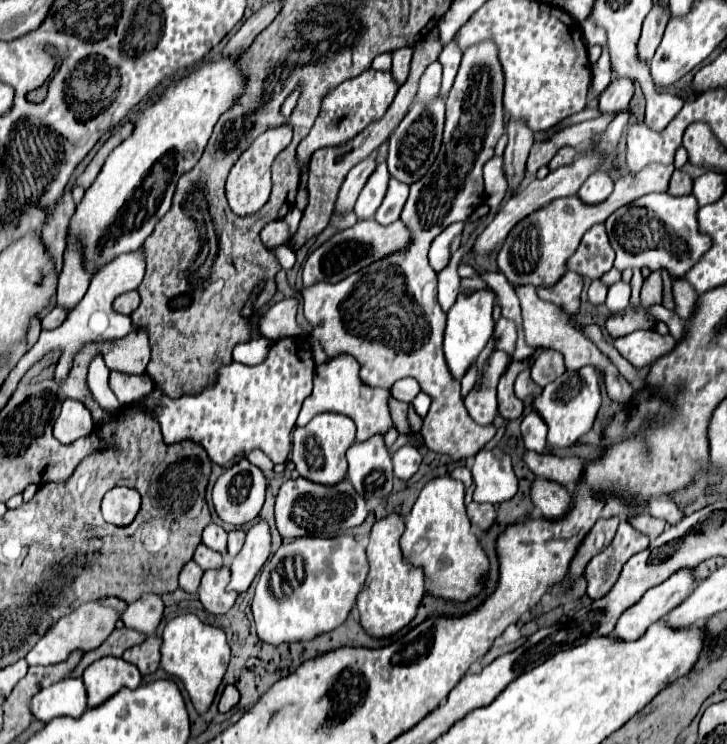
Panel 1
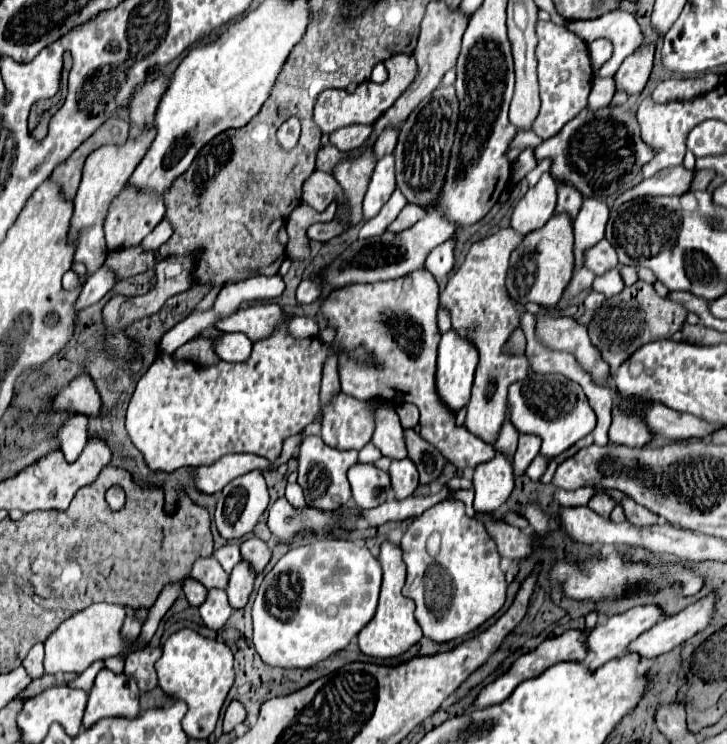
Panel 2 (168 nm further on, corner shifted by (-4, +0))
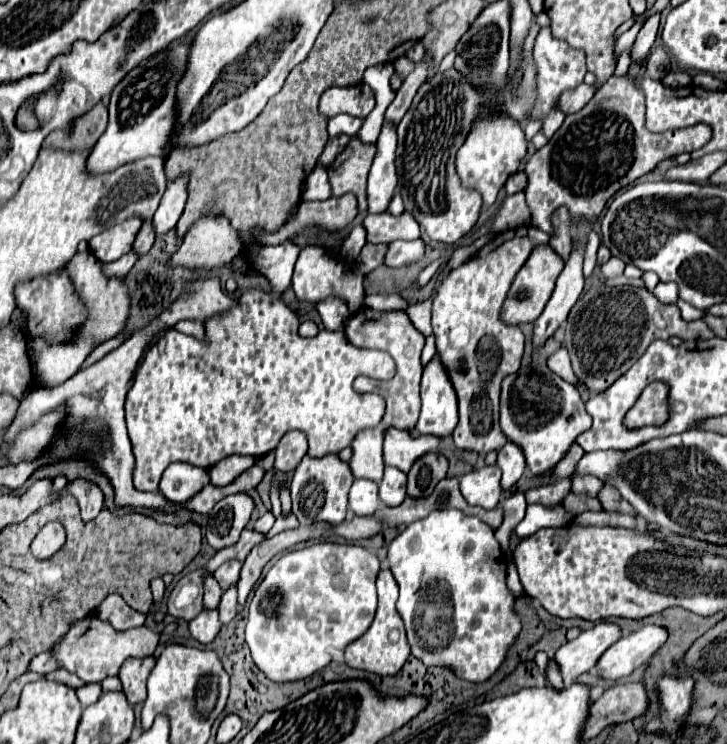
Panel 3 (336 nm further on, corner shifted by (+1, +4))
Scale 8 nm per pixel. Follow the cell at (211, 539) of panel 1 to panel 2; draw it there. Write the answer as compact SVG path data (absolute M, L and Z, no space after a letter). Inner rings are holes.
M225 544L225 546L221 546L221 548L217 548L217 550L215 550L215 554L213 554L213 556L221 562L221 566L223 566L227 572L231 572L231 570L233 570L233 566L241 560L239 546L237 546L237 544Z

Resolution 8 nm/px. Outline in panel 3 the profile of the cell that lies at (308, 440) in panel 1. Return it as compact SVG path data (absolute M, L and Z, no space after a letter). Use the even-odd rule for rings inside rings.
M328 454L324 458L308 458L298 464L294 478L290 482L292 490L292 512L298 518L300 526L312 526L316 522L340 524L346 518L348 506L348 490L354 482L350 466L342 462L336 454Z

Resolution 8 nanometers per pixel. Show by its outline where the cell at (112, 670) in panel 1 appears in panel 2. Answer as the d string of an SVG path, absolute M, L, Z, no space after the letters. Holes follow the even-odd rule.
M109 668L99 670L95 684L89 692L83 726L89 728L107 716L135 718L139 714L139 686L135 678L121 672L115 674Z

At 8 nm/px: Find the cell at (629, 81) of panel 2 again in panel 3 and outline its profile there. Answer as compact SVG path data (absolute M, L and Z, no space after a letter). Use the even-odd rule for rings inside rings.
M660 12L652 14L644 22L644 26L642 26L642 30L640 30L640 34L638 34L638 38L636 38L634 46L632 46L632 58L634 60L644 60L648 56L648 52L652 50L652 44L656 40L658 26L660 26Z

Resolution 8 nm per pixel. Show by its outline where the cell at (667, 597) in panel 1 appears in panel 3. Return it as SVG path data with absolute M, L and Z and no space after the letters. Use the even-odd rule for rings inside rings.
M600 622L590 630L580 632L578 638L560 646L554 662L562 674L564 686L572 686L576 678L596 666L598 658L620 638L620 628L610 622Z

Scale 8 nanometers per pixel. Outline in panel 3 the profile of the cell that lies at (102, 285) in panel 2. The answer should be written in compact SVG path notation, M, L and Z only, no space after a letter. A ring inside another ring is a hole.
M128 252L128 254L124 254L120 260L116 260L116 262L112 262L112 264L106 264L104 272L106 272L106 276L122 278L122 276L126 276L126 274L130 272L130 268L136 264L136 260L138 260L138 254L136 254L136 252Z

